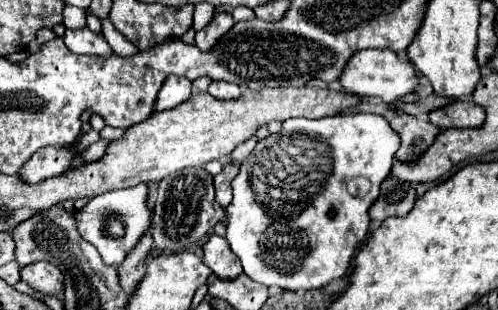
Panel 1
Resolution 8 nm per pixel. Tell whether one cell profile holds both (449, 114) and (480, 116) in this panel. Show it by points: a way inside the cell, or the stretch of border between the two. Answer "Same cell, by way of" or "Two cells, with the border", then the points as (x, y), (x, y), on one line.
Same cell, by way of (470, 110)

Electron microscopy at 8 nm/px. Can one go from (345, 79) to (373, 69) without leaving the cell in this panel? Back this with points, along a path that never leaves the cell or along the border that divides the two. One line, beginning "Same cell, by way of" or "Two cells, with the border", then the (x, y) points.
Same cell, by way of (359, 72)

